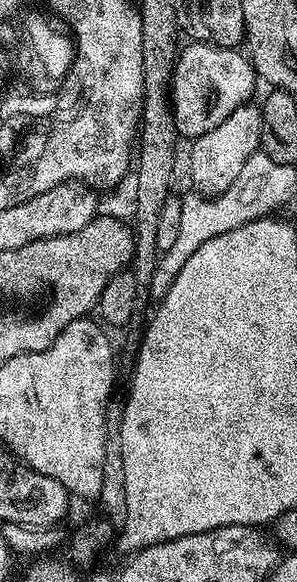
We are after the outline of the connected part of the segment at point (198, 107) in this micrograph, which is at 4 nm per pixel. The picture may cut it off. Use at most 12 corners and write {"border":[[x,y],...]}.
{"border":[[192,41],[171,73],[184,139],[205,136],[255,94],[242,49]]}

